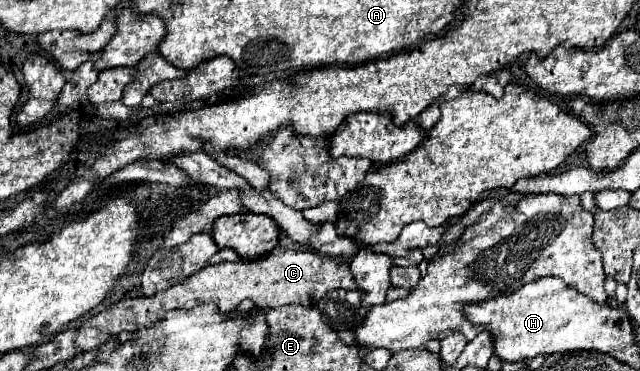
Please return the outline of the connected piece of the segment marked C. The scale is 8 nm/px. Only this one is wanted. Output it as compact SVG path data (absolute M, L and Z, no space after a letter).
M283 250L275 252L263 260L253 262L221 262L209 264L199 272L193 272L183 282L171 286L169 290L157 292L151 298L127 298L121 300L101 314L89 318L77 332L77 346L81 350L95 350L105 344L111 336L123 332L137 332L141 328L151 328L157 324L169 310L183 308L191 310L201 304L217 304L219 312L227 314L235 310L241 300L249 298L259 308L279 308L285 304L301 304L301 306L315 306L325 294L333 290L355 290L357 282L349 270L347 262L341 262L331 256L323 256L311 250Z

